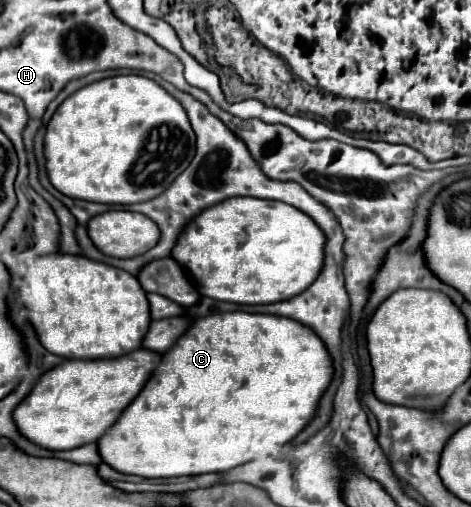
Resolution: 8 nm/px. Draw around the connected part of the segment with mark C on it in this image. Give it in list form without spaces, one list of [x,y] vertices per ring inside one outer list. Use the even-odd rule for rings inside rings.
[[[248,312],[192,316],[192,322],[186,334],[182,334],[182,338],[170,350],[162,354],[160,364],[152,370],[150,380],[140,390],[138,398],[130,402],[126,414],[122,414],[122,418],[118,418],[118,422],[114,422],[110,430],[106,430],[106,438],[102,438],[102,442],[96,442],[96,446],[102,460],[122,474],[134,474],[142,478],[172,478],[172,476],[196,476],[196,474],[206,474],[206,472],[226,472],[246,462],[252,462],[256,458],[262,458],[266,454],[272,454],[276,448],[290,442],[314,416],[316,402],[322,390],[326,390],[330,380],[332,380],[332,360],[326,348],[322,346],[322,340],[314,336],[310,328],[290,318],[280,318],[280,316],[270,316],[270,314],[248,314]]]

